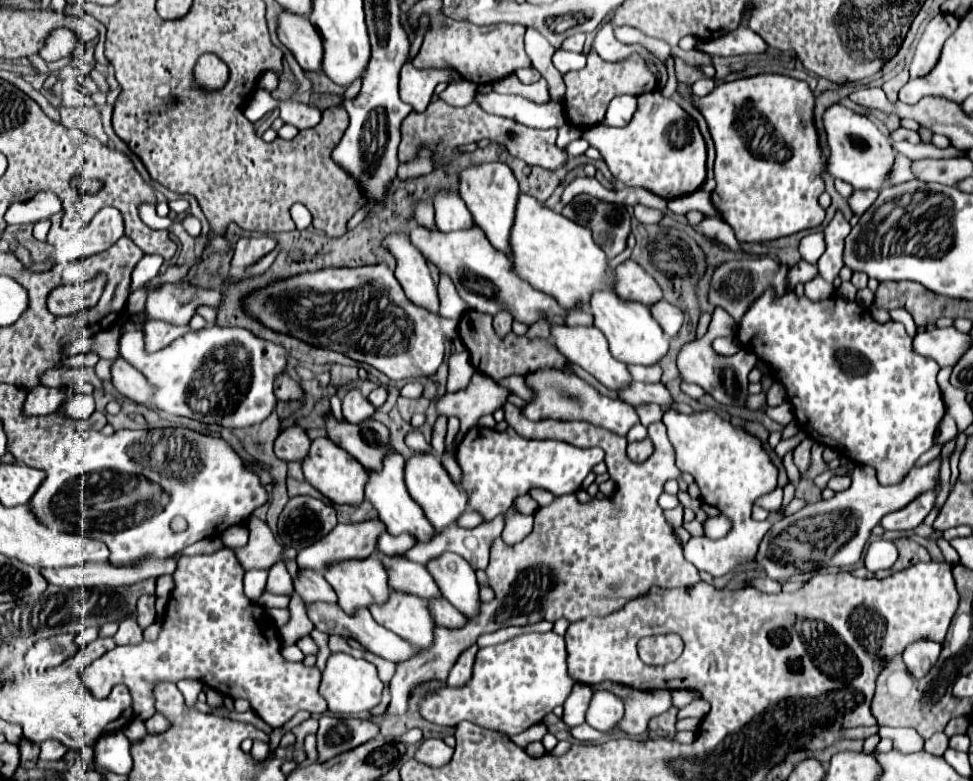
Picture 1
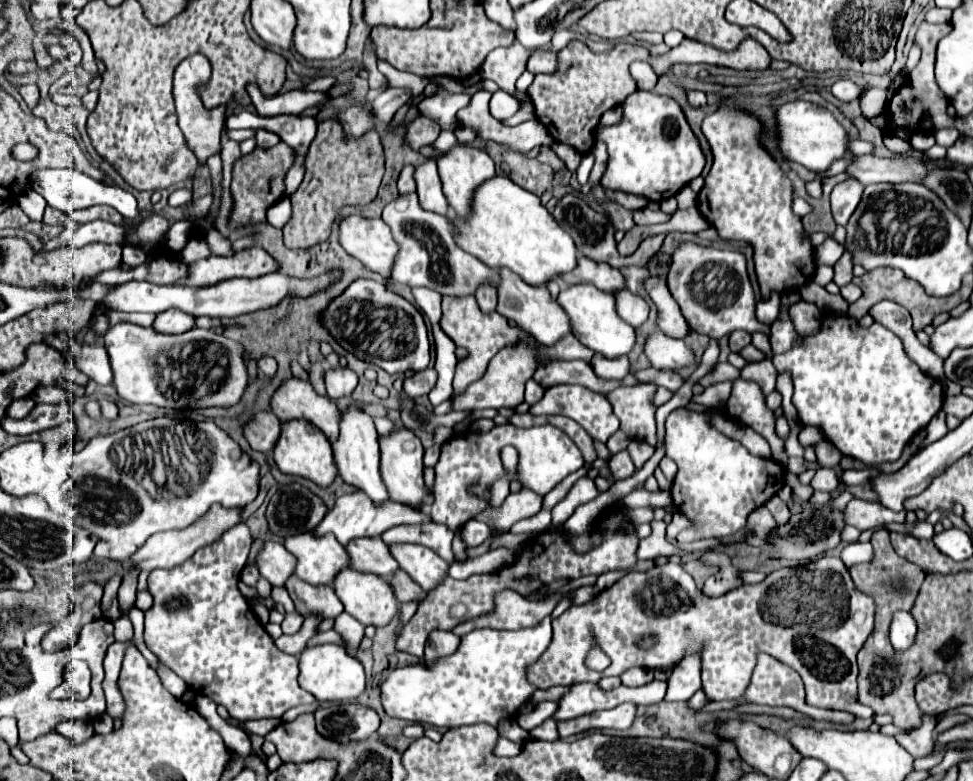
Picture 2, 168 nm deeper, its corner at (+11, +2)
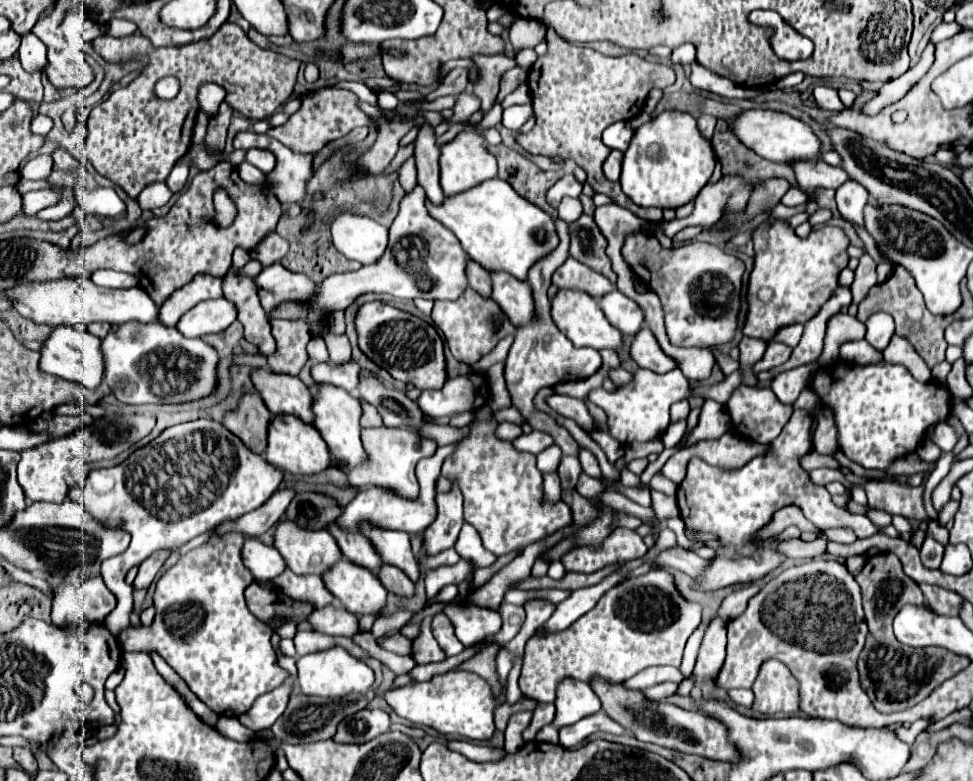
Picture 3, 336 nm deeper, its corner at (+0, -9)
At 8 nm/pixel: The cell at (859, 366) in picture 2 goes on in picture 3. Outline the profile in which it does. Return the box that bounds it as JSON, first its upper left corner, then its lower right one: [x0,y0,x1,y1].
[812,363,950,469]

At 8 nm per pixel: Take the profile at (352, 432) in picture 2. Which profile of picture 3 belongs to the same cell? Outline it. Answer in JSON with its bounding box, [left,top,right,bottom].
[312,383,366,469]

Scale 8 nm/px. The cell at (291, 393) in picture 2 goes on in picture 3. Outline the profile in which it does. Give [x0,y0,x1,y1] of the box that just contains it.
[250,369,314,423]

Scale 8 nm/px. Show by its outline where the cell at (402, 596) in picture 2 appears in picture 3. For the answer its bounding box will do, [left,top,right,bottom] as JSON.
[376,563,414,597]

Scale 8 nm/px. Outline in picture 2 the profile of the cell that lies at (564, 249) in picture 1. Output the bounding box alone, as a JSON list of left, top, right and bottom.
[449,176,577,286]

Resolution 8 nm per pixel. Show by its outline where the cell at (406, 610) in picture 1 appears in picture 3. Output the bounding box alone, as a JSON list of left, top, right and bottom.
[322,557,386,613]

